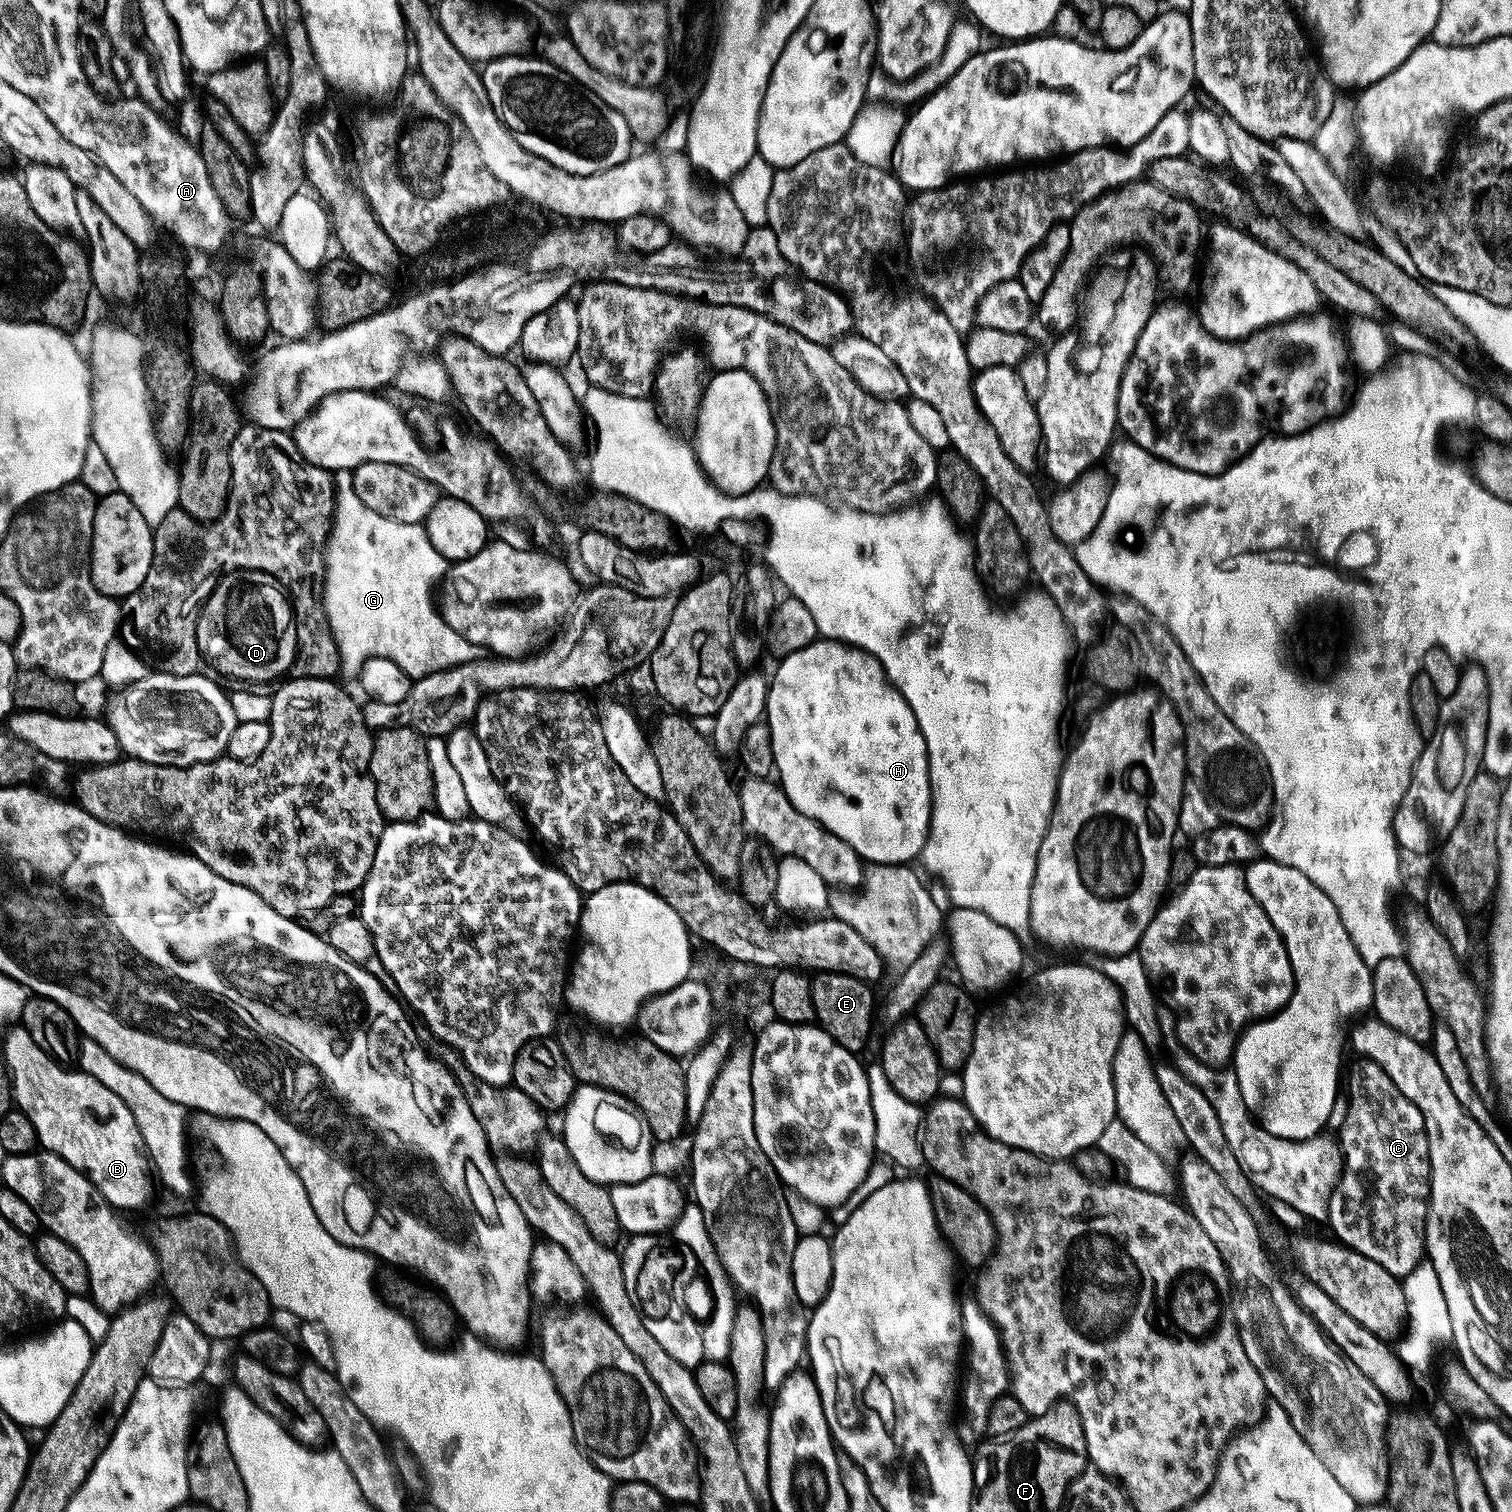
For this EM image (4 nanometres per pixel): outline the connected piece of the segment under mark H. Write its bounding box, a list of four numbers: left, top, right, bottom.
[766,638,932,864]

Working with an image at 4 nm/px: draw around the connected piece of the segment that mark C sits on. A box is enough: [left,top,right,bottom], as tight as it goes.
[1326,1062,1430,1278]

